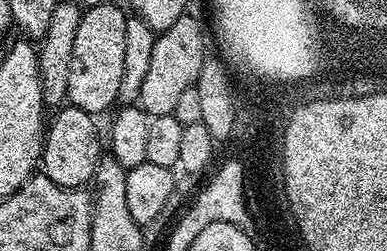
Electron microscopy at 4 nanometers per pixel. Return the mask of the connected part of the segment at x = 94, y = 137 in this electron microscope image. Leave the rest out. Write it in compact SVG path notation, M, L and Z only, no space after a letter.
M72 105L62 106L54 115L57 116L54 119L52 116L47 123L40 170L48 179L55 181L55 185L84 188L85 182L96 176L97 166L103 158L103 135L97 132L98 120Z

